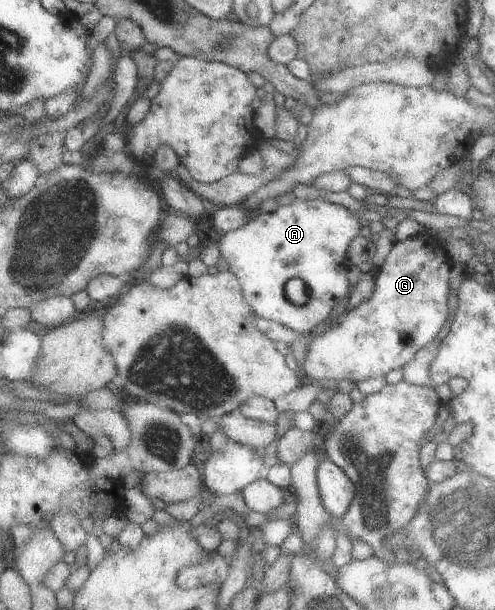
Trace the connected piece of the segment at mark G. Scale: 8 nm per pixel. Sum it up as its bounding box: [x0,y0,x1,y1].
[301,234,452,383]

